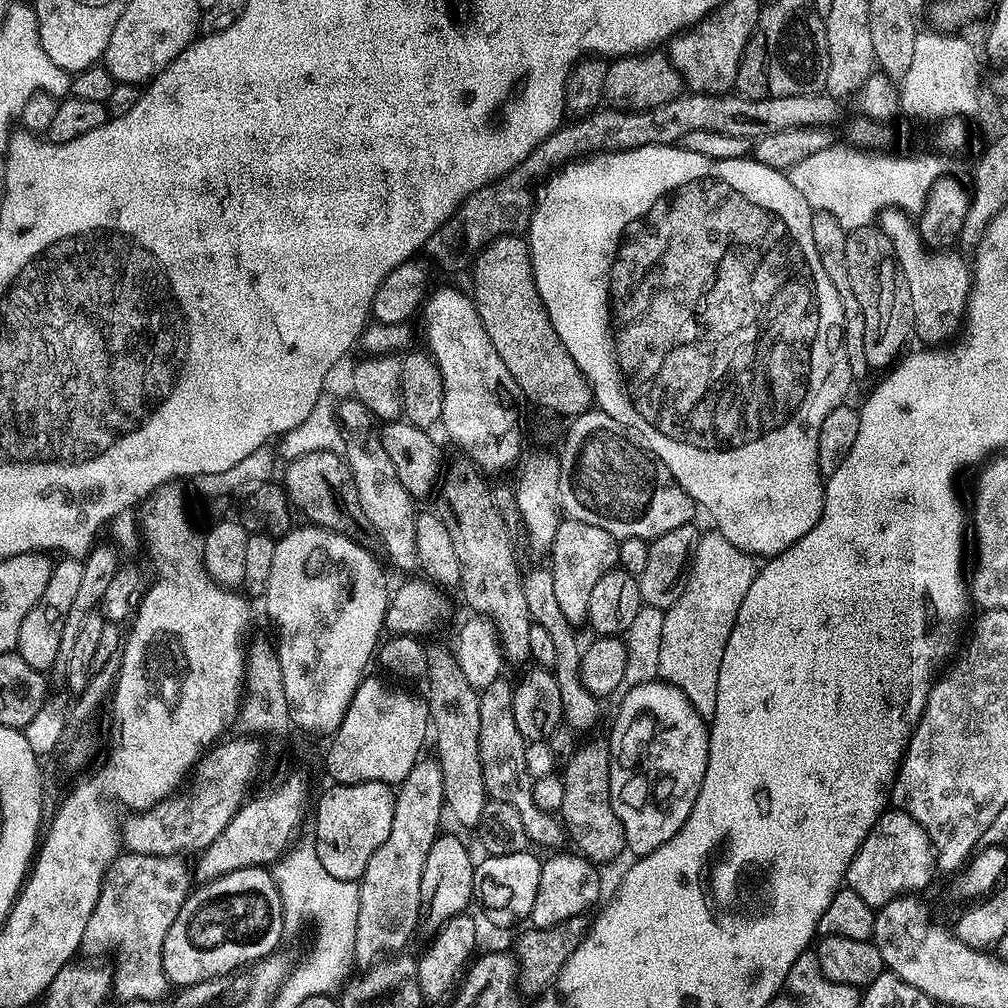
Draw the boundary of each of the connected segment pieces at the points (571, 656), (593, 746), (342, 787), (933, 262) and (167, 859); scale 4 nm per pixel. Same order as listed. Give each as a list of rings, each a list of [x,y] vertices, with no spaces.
[[[547,567],[536,568],[532,571],[528,570],[524,575],[523,590],[525,591],[525,599],[527,609],[530,610],[533,623],[545,627],[549,631],[550,638],[553,639],[554,651],[556,651],[557,657],[555,658],[555,666],[552,669],[553,676],[558,682],[558,694],[561,695],[563,704],[563,721],[573,731],[582,732],[582,730],[590,729],[598,720],[598,704],[599,699],[588,690],[586,690],[585,684],[581,680],[581,651],[582,646],[578,644],[576,638],[575,627],[566,618],[566,614],[562,613],[559,607],[558,598],[555,597],[554,580],[551,569]]]
[[[588,740],[577,747],[576,753],[563,765],[564,795],[558,813],[562,821],[567,839],[577,853],[597,866],[604,866],[621,851],[625,851],[622,822],[618,822],[618,814],[614,814],[614,806],[610,798],[610,754],[608,741]]]
[[[382,782],[333,783],[331,787],[321,796],[319,793],[314,804],[314,843],[318,862],[322,862],[322,866],[326,866],[326,874],[334,874],[334,878],[359,881],[360,875],[366,870],[366,862],[370,862],[374,850],[378,850],[378,846],[382,846],[390,834],[396,794]]]
[[[892,214],[882,224],[886,238],[894,246],[896,263],[900,265],[900,274],[908,286],[912,303],[912,323],[915,339],[920,339],[924,346],[940,344],[948,340],[956,331],[961,331],[969,310],[970,297],[974,291],[974,272],[964,265],[962,259],[950,255],[947,251],[938,250],[924,258],[926,248],[921,241],[920,232],[915,223],[906,221],[903,215]]]
[[[125,851],[117,856],[108,868],[102,882],[102,890],[98,894],[98,902],[94,906],[94,914],[90,914],[90,922],[86,922],[86,934],[83,947],[87,948],[120,948],[120,957],[114,963],[112,986],[115,995],[120,995],[124,1002],[130,1000],[159,1000],[169,991],[166,970],[162,966],[162,946],[166,942],[166,934],[178,918],[178,910],[182,910],[184,899],[188,897],[190,868],[183,864],[180,856],[147,856],[137,852]]]

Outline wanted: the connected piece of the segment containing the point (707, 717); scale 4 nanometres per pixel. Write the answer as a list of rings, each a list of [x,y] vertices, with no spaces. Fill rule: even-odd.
[[[714,530],[709,532],[701,535],[678,602],[674,602],[674,606],[664,613],[658,661],[659,679],[680,690],[705,722],[711,721],[718,706],[718,669],[722,666],[722,650],[726,650],[730,630],[734,630],[738,609],[742,607],[742,598],[746,598],[746,590],[750,590],[750,582],[754,582],[758,571],[757,561],[749,553],[734,546],[734,542],[720,533]]]

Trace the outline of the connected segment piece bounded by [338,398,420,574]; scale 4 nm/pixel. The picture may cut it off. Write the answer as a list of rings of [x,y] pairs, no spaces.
[[[354,398],[341,399],[338,404],[338,415],[340,427],[344,430],[344,441],[346,450],[343,457],[348,461],[348,470],[352,473],[352,488],[356,492],[356,500],[360,503],[360,512],[368,519],[370,527],[376,531],[376,536],[380,539],[380,544],[384,547],[384,552],[388,555],[387,563],[393,564],[396,568],[401,568],[406,574],[415,573],[420,566],[418,558],[418,538],[416,536],[418,522],[417,501],[398,482],[398,473],[394,471],[394,462],[382,450],[379,431],[372,432],[374,417],[362,402]]]

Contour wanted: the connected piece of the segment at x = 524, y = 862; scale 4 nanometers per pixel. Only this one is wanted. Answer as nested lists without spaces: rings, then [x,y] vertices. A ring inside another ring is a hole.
[[[532,850],[516,854],[505,854],[502,857],[492,857],[485,855],[480,864],[475,865],[472,873],[472,887],[475,899],[480,900],[484,907],[484,916],[492,924],[497,924],[500,928],[508,928],[511,924],[516,924],[519,920],[527,921],[534,910],[534,898],[538,894],[538,878],[540,877],[541,857],[536,857]]]

